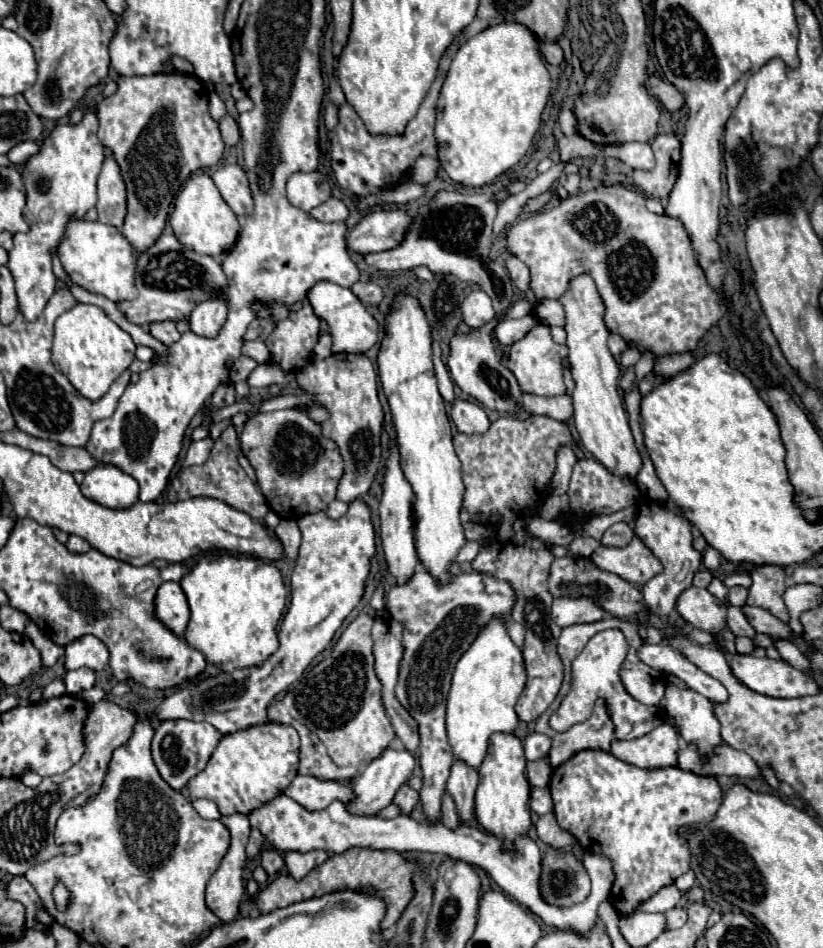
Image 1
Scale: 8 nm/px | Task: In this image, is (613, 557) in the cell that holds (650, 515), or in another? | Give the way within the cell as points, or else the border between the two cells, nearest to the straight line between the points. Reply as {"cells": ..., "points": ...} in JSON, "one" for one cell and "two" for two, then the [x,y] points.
{"cells":"two","points":[[634,535],[641,538],[645,546],[648,546],[653,551],[653,554],[659,558],[663,565],[660,574],[657,574],[643,587],[640,587]]}

